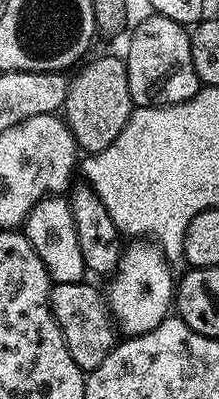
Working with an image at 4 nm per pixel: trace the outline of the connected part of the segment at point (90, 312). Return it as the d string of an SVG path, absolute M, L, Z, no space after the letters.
M91 281L71 282L53 285L50 292L50 308L62 336L66 340L66 348L70 348L70 356L85 372L90 372L110 356L118 341L118 327L113 319L112 311L103 293L100 294L90 284Z

